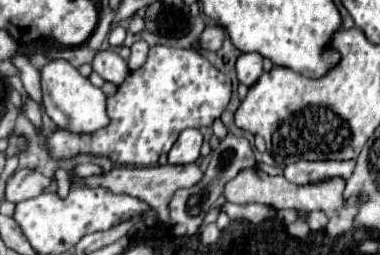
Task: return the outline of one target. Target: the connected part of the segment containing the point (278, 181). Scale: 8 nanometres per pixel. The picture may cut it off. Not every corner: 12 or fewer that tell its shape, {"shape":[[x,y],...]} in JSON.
{"shape":[[245,168],[225,184],[235,204],[323,210],[329,238],[353,230],[357,198],[343,178],[293,186]]}

